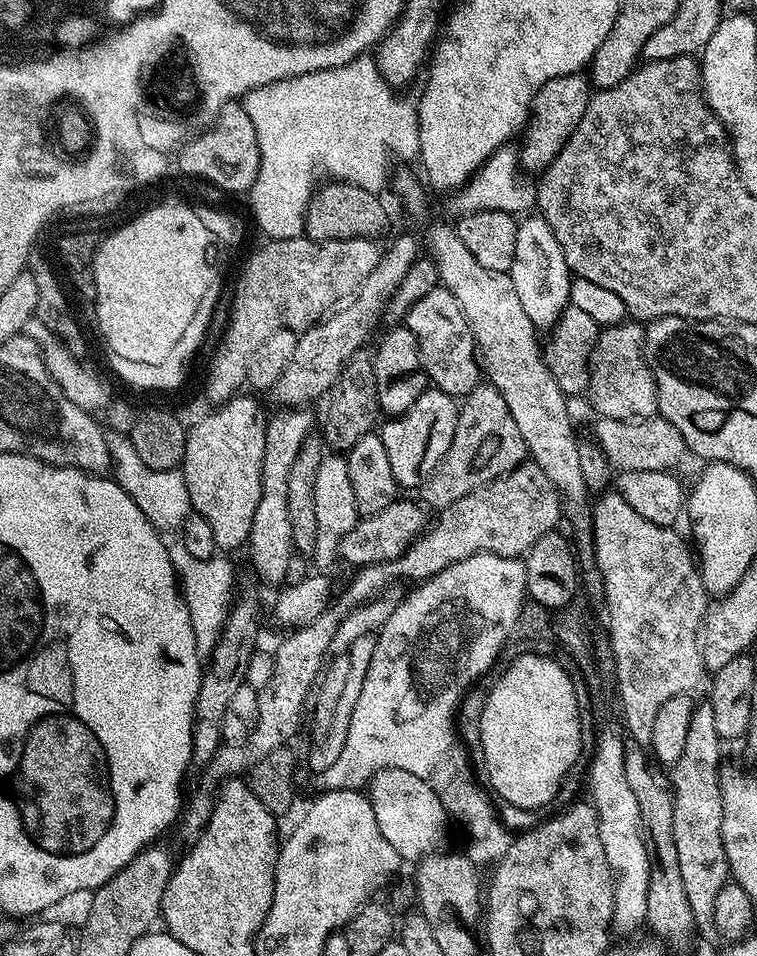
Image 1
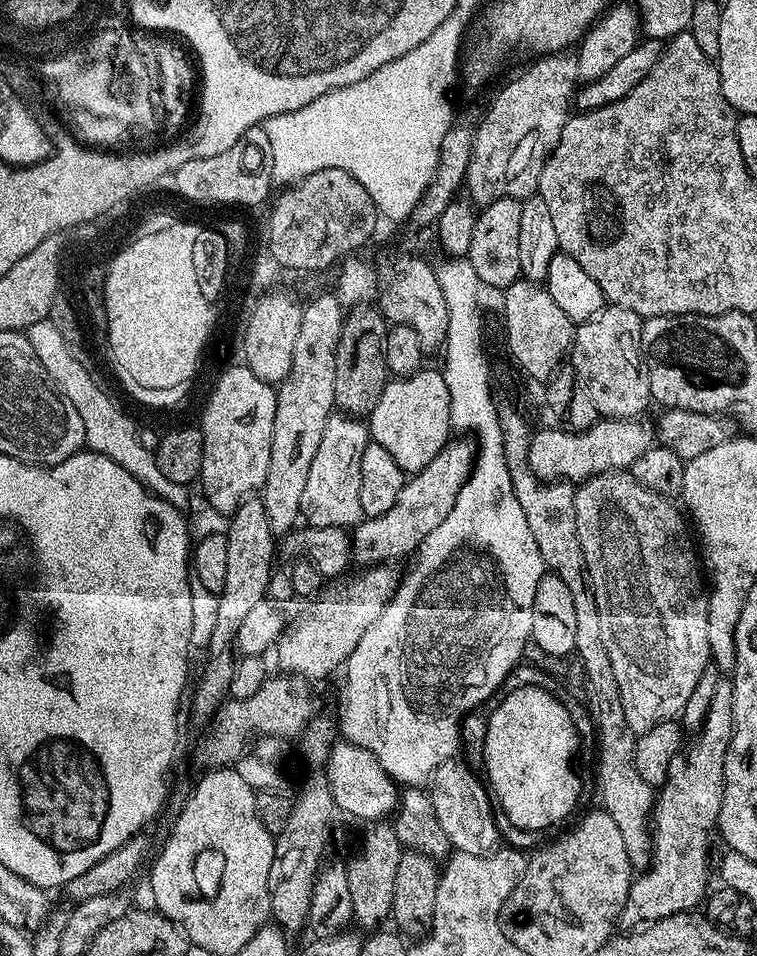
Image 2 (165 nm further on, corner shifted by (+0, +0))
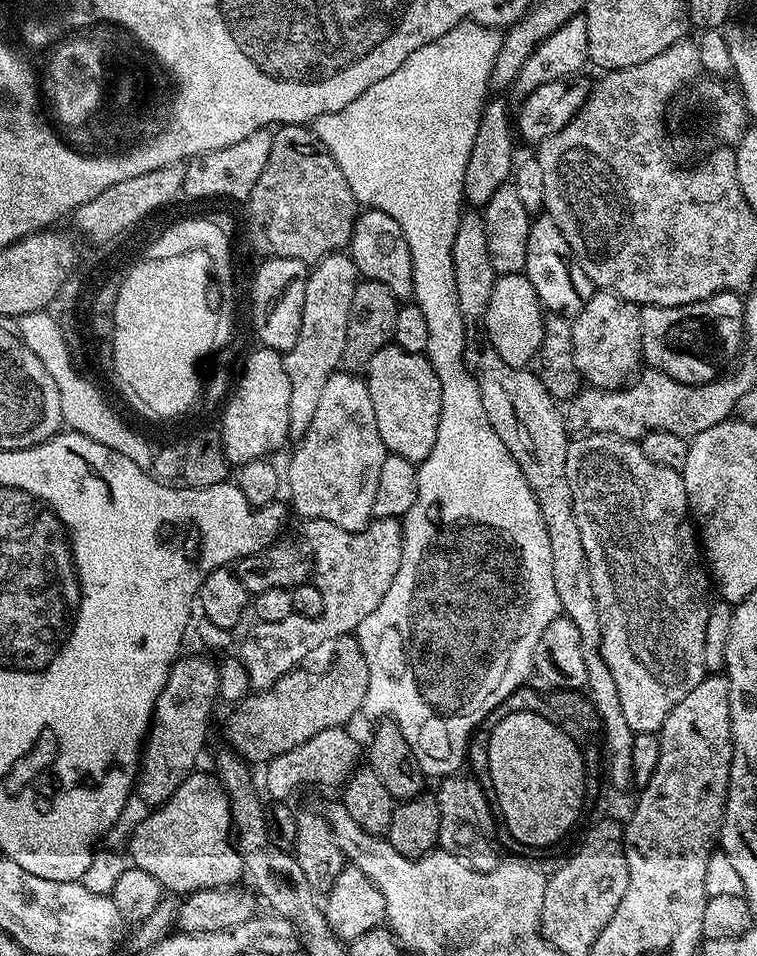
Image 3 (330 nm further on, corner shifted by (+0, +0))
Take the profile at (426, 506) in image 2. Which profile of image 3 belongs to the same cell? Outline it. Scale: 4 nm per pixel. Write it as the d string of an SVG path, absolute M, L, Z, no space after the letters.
M376 518L371 524L357 532L347 532L342 530L342 526L334 526L334 522L325 520L304 520L301 525L300 532L304 535L305 544L303 547L310 557L310 580L321 591L322 601L325 602L324 612L314 618L293 614L273 624L253 623L253 628L245 634L244 641L240 644L238 657L245 664L251 687L256 690L274 686L278 678L282 678L290 670L301 667L307 661L308 655L318 650L318 646L322 646L322 642L330 642L339 636L355 633L362 618L372 613L374 606L382 602L386 590L390 590L390 582L394 582L394 574L398 574L398 566L402 562L404 530L399 519Z

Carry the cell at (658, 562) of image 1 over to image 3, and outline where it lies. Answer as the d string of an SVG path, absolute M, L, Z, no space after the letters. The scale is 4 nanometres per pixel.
M593 432L591 434L580 434L577 440L575 437L569 443L568 449L566 450L566 482L570 482L570 494L574 498L574 522L578 522L578 534L582 534L582 550L586 550L586 562L590 566L590 586L594 590L594 598L598 606L598 618L600 619L600 653L604 655L606 666L610 666L610 674L614 674L614 686L618 686L618 702L622 702L622 714L626 714L626 722L630 722L630 730L632 732L659 733L660 728L666 722L666 714L670 714L670 710L674 710L674 706L678 706L678 702L682 702L682 698L686 698L686 694L690 694L690 690L694 690L694 686L698 686L698 682L702 682L706 675L704 655L706 654L706 618L708 617L708 609L710 607L710 599L708 600L710 576L706 571L705 565L702 563L702 549L698 543L698 533L693 521L690 519L688 495L686 494L683 475L677 469L658 466L658 462L650 462L650 458L646 458L646 454L642 454L639 443L635 440L623 440L621 436Z

